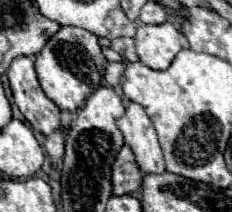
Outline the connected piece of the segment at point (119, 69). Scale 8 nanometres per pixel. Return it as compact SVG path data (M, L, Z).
M115 61L115 63L109 63L107 69L105 69L105 81L109 87L115 87L119 81L121 81L121 75L125 71L125 63L123 61Z

